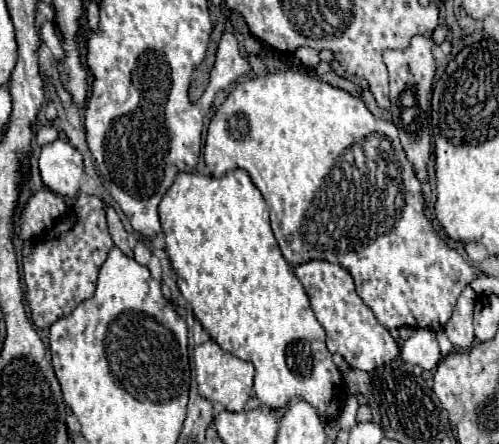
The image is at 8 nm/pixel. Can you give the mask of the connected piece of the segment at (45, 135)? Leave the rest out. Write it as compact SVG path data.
M42 126L42 128L38 130L38 134L36 134L36 142L38 142L40 146L50 144L50 142L54 142L56 138L58 138L58 132L56 132L54 126Z

